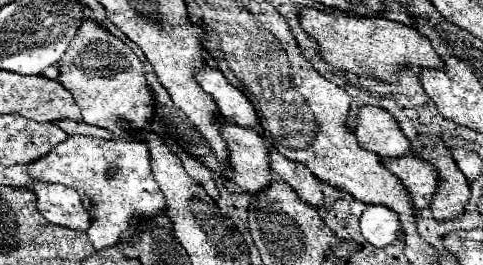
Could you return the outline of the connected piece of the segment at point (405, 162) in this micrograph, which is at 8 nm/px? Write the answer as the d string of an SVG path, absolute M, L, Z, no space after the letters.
M407 155L407 157L397 157L397 159L383 159L383 165L395 173L403 185L411 191L415 207L417 209L429 209L433 203L433 195L439 185L439 173L437 169L419 157Z

